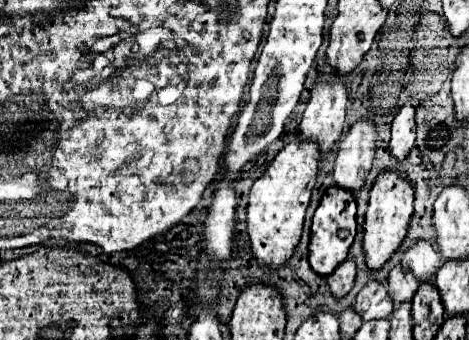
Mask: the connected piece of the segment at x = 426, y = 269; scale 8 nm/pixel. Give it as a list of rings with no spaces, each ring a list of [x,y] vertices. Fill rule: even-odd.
[[[417,239],[403,255],[403,269],[413,271],[419,281],[431,281],[441,267],[441,257],[427,239]]]

